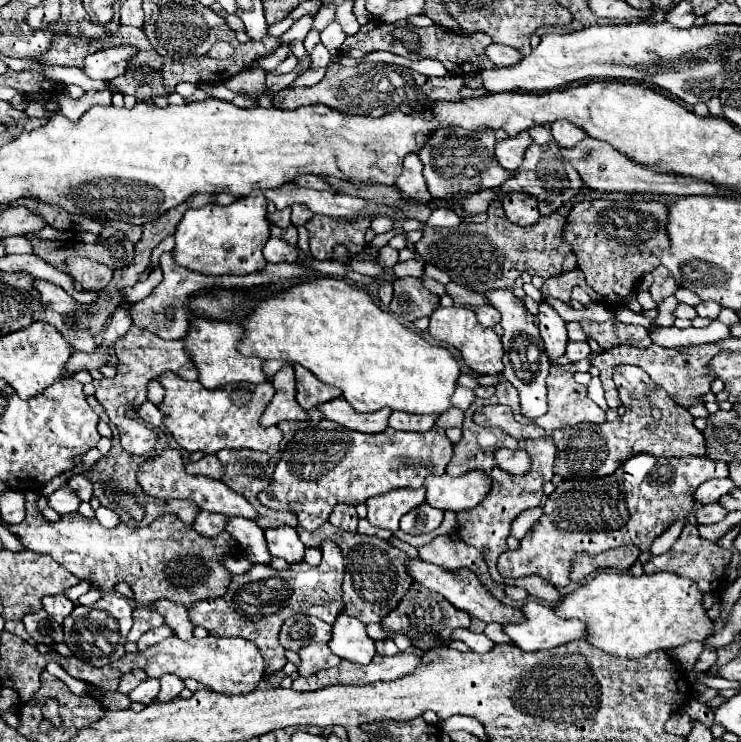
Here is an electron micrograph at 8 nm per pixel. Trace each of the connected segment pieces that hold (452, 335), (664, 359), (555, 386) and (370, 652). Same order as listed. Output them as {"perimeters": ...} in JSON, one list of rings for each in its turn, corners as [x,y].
{"perimeters":[[[[453,305],[453,307],[439,307],[431,317],[429,323],[429,333],[455,349],[459,349],[465,365],[473,369],[477,375],[497,375],[503,371],[503,345],[501,337],[491,329],[491,327],[481,327],[477,323],[477,317],[473,309],[467,309],[463,305]]],[[[655,343],[647,349],[621,345],[621,347],[613,347],[609,351],[603,351],[599,357],[595,357],[593,365],[601,371],[599,377],[603,381],[607,405],[611,409],[617,409],[621,405],[617,389],[613,385],[613,369],[617,367],[617,363],[631,363],[631,365],[643,367],[651,375],[651,379],[657,385],[661,385],[677,405],[689,409],[691,405],[699,403],[699,397],[703,397],[705,393],[711,391],[711,383],[715,379],[715,375],[711,373],[711,359],[719,353],[721,353],[721,347],[717,343],[703,343],[703,345],[695,345],[695,347],[683,347],[683,349],[665,349],[665,347],[659,347]]],[[[553,365],[547,377],[547,391],[549,391],[549,409],[543,417],[537,417],[537,425],[543,429],[561,429],[561,427],[575,427],[579,423],[603,423],[605,411],[597,407],[587,397],[587,387],[575,383],[571,365]]],[[[341,613],[333,623],[333,637],[329,647],[337,657],[359,665],[371,663],[375,655],[375,641],[367,635],[365,623],[345,613]]]]}

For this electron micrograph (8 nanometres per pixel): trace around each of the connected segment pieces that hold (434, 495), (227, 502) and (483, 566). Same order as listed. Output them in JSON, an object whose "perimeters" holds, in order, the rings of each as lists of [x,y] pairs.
{"perimeters":[[[[467,471],[465,475],[451,477],[429,475],[425,479],[425,501],[443,511],[467,511],[481,503],[491,489],[491,479],[483,471]]],[[[165,449],[155,459],[145,461],[141,465],[141,469],[137,471],[137,481],[147,495],[153,495],[159,499],[193,499],[201,509],[223,513],[227,517],[237,515],[237,517],[245,517],[245,519],[253,519],[253,521],[257,521],[257,517],[259,517],[255,507],[243,495],[231,491],[225,483],[221,483],[217,479],[209,479],[209,477],[187,475],[183,461],[181,461],[181,455],[175,449]]],[[[439,535],[435,537],[431,543],[417,547],[419,557],[429,561],[429,563],[437,563],[449,571],[455,569],[471,569],[473,573],[479,575],[481,583],[485,583],[485,587],[489,587],[489,591],[493,591],[493,595],[497,595],[497,599],[505,599],[505,585],[503,583],[495,583],[489,575],[489,567],[481,555],[481,551],[477,551],[473,545],[467,545],[463,541],[453,541],[449,535]]]]}

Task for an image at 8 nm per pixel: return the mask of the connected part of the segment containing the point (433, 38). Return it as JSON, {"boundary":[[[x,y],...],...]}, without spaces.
{"boundary":[[[441,25],[409,29],[419,37],[417,55],[441,61],[453,75],[469,75],[481,71],[483,67],[493,67],[485,55],[485,47],[491,43],[487,33],[457,35]]]}

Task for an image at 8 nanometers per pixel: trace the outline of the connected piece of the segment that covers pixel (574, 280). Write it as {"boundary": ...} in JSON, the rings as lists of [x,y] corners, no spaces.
{"boundary":[[[581,270],[569,271],[569,273],[561,273],[557,277],[551,277],[543,283],[541,293],[549,295],[549,297],[557,297],[565,303],[571,301],[571,291],[574,286],[582,287],[591,297],[593,302],[600,302],[600,296],[587,284],[584,274]]]}

